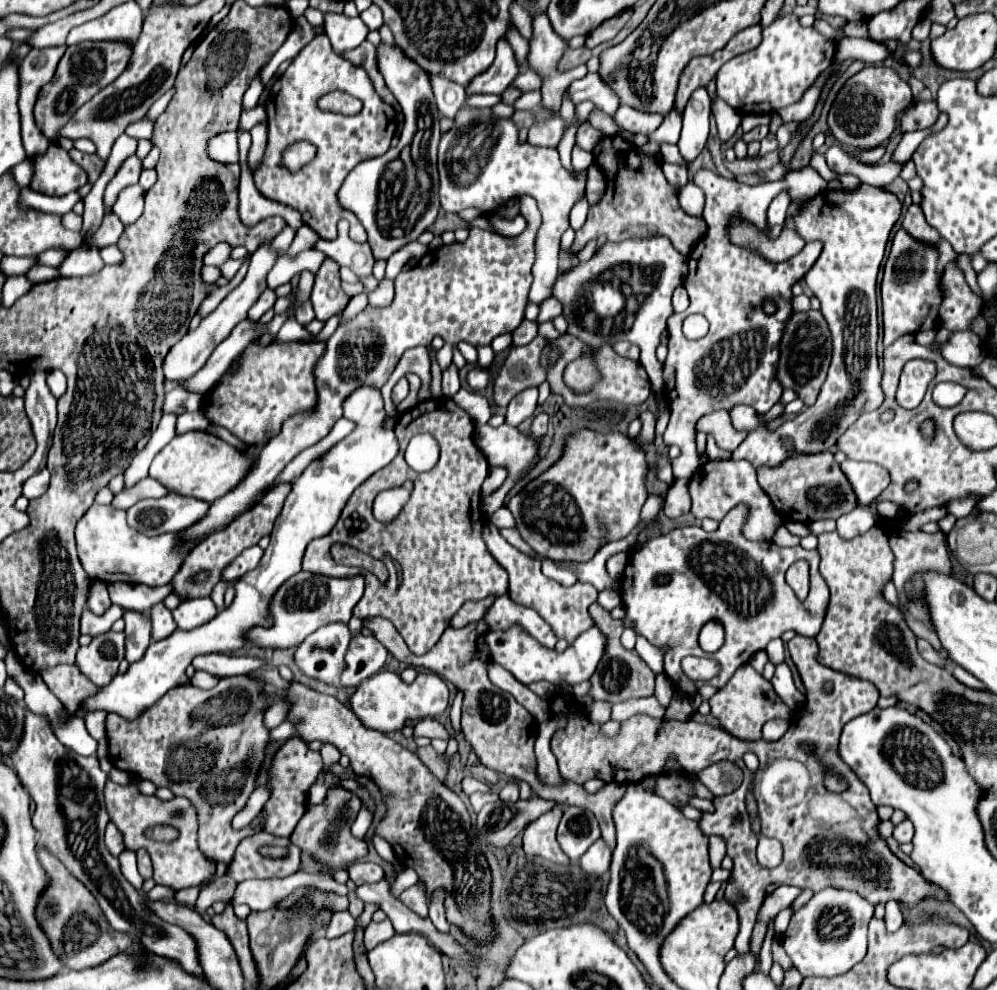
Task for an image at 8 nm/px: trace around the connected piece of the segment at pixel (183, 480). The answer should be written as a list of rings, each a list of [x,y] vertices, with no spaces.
[[[189,431],[185,435],[173,437],[173,441],[163,447],[151,463],[149,477],[157,479],[169,491],[181,495],[195,495],[197,499],[207,499],[209,503],[233,491],[245,477],[247,471],[255,465],[255,457],[237,447],[225,443],[217,435],[205,431]]]

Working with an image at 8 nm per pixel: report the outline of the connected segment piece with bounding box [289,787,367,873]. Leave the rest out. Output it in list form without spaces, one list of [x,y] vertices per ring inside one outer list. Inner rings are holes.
[[[343,787],[329,789],[329,795],[325,803],[321,805],[309,805],[303,819],[297,823],[295,831],[291,833],[291,843],[297,845],[303,851],[313,853],[321,863],[329,865],[329,873],[367,857],[367,843],[363,839],[357,839],[351,835],[351,823],[357,817],[361,809],[361,801]]]

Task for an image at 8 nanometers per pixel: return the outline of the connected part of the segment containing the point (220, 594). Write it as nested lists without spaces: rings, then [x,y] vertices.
[[[219,583],[219,585],[215,585],[215,587],[213,587],[213,591],[211,591],[211,599],[213,599],[213,603],[217,605],[219,612],[222,611],[225,607],[224,593],[225,589],[227,589],[229,585],[233,585],[233,583]]]

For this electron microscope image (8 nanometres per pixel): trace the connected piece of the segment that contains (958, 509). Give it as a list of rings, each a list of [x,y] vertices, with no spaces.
[[[977,495],[977,497],[967,497],[967,499],[957,499],[955,503],[947,503],[947,511],[949,513],[953,513],[957,519],[961,519],[961,517],[967,517],[971,511],[973,511],[973,507],[975,507],[975,503],[981,499],[981,495]]]

